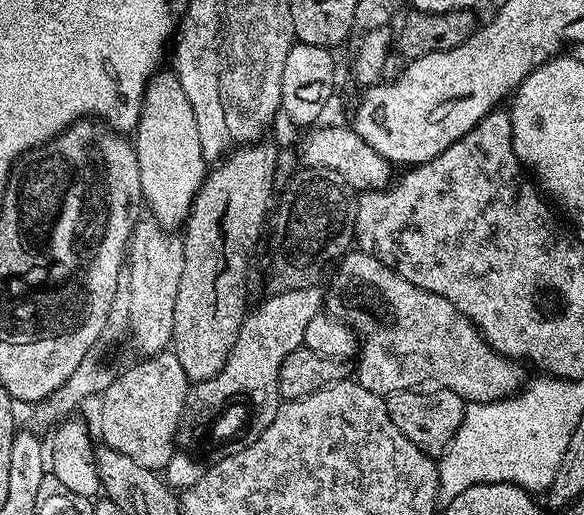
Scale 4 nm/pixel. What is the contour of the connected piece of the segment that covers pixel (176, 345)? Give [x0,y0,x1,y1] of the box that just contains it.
[171,143,279,382]

